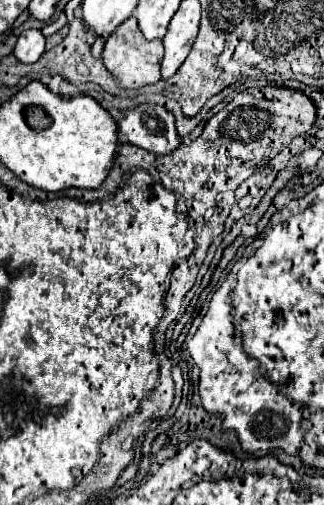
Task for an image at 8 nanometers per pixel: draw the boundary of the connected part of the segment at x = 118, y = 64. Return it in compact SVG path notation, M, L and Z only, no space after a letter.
M129 17L125 23L121 23L121 27L117 27L113 35L109 35L101 57L105 61L105 67L121 81L123 87L139 89L143 85L157 83L161 79L161 55L163 55L163 41L161 39L147 41L141 35L141 29L137 27L137 19Z

